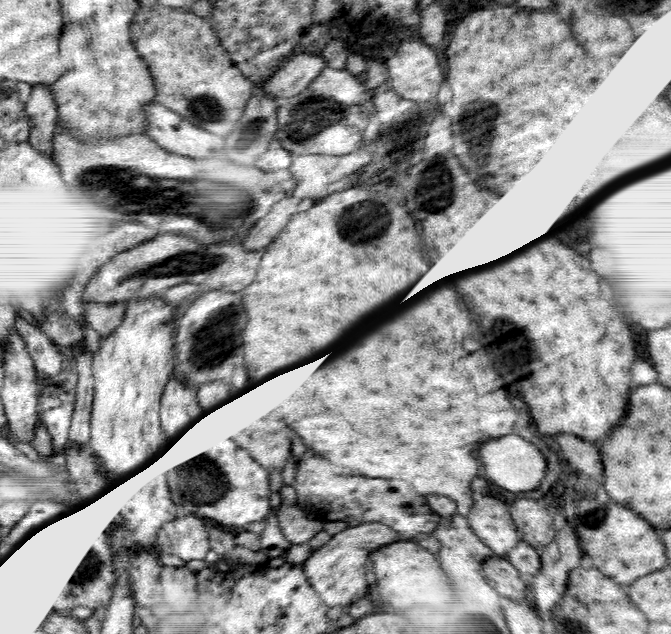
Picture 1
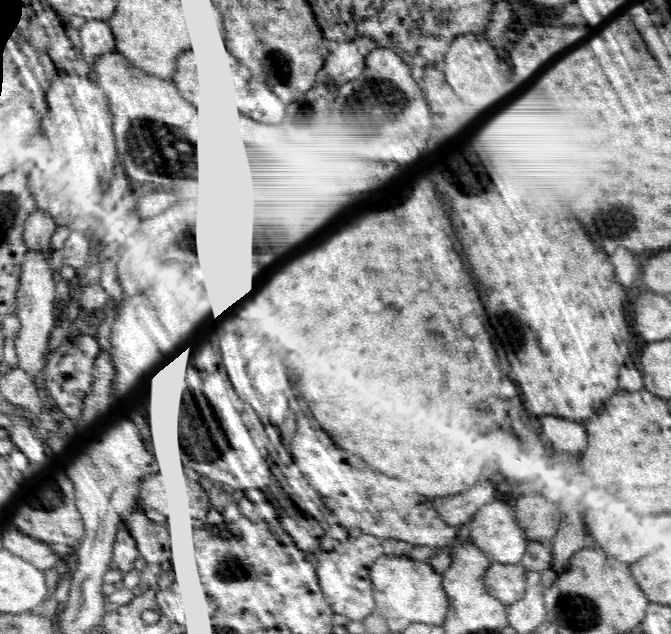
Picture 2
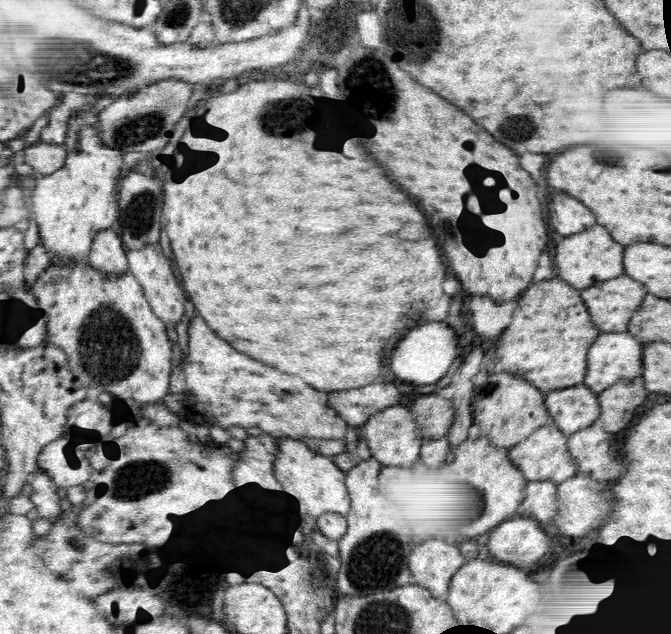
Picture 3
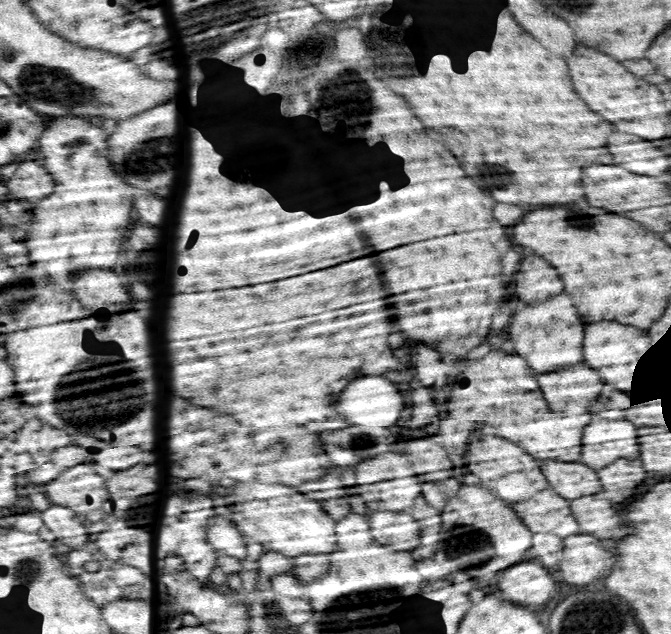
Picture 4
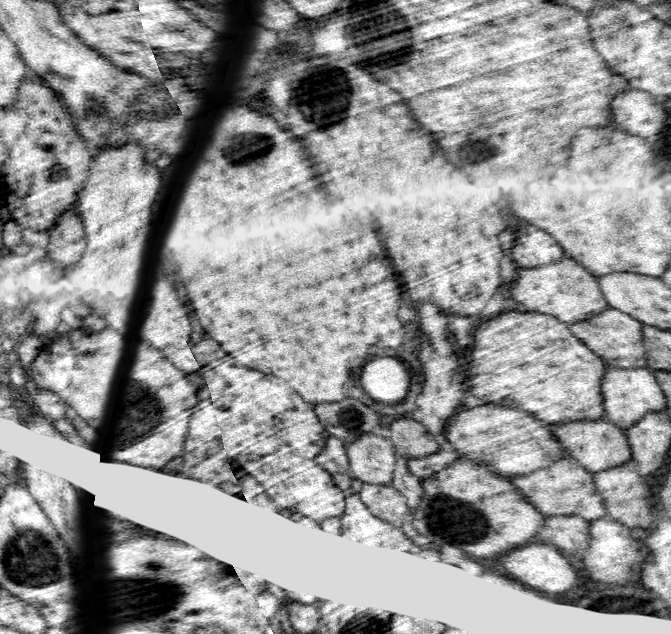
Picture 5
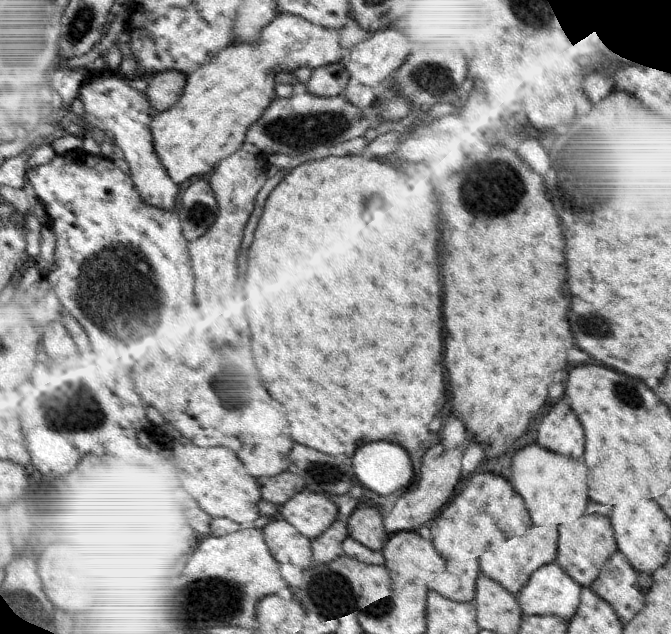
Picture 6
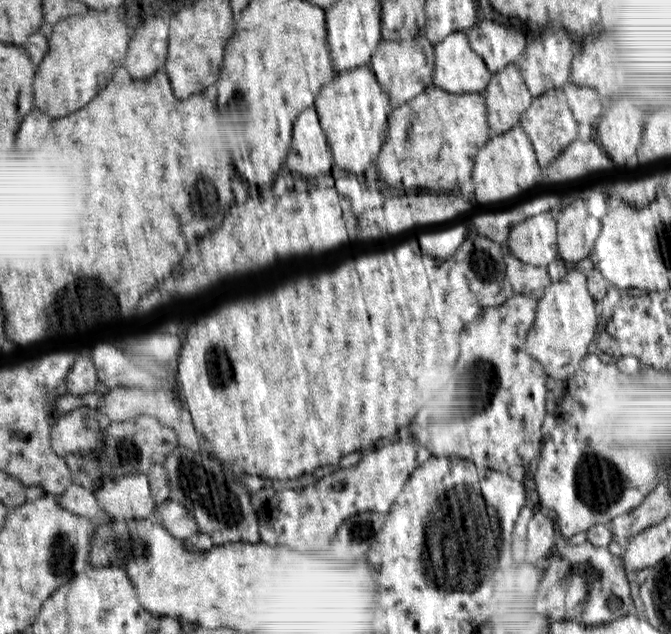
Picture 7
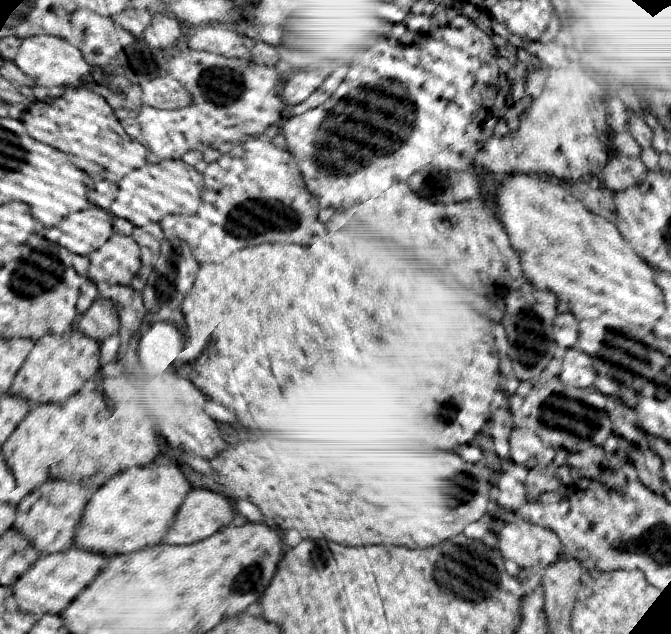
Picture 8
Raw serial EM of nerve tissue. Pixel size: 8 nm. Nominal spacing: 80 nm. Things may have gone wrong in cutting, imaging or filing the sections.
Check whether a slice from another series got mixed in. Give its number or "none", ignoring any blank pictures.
none

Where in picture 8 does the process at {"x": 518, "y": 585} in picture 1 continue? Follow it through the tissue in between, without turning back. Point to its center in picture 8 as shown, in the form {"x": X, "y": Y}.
{"x": 83, "y": 231}

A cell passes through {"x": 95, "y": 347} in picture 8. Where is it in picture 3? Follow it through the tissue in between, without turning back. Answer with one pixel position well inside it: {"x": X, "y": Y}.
{"x": 511, "y": 415}

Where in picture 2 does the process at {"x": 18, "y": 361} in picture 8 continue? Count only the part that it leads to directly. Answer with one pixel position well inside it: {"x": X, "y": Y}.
{"x": 667, "y": 578}

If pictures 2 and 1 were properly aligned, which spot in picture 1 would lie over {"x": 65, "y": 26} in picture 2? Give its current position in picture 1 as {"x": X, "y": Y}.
{"x": 5, "y": 89}

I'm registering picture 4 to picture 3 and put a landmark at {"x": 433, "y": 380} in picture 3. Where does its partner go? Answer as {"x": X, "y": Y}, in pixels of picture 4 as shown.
{"x": 426, "y": 428}

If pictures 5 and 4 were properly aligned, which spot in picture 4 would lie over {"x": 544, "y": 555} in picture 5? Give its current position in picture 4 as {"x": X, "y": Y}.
{"x": 526, "y": 567}

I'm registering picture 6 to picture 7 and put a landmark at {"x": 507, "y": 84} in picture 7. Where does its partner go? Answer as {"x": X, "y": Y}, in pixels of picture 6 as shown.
{"x": 501, "y": 613}

